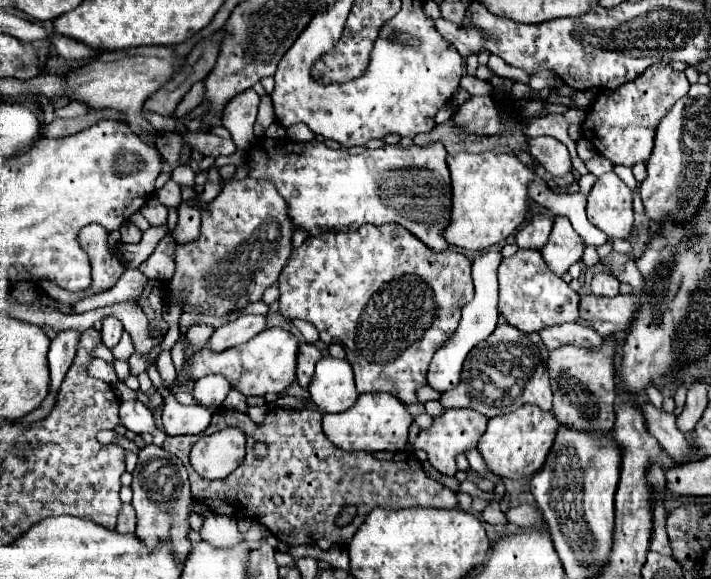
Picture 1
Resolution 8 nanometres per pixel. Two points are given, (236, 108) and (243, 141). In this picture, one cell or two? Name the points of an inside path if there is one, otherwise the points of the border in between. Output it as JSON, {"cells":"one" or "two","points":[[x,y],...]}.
{"cells":"one","points":[[241,125]]}

